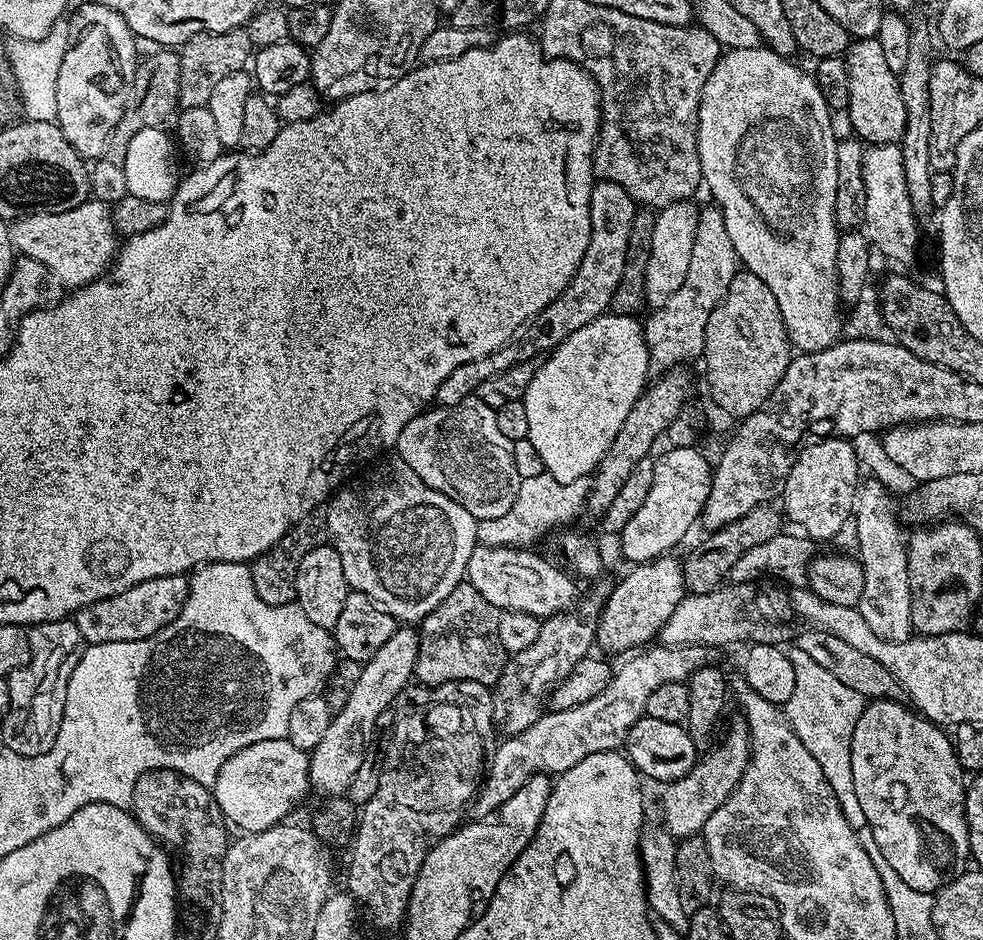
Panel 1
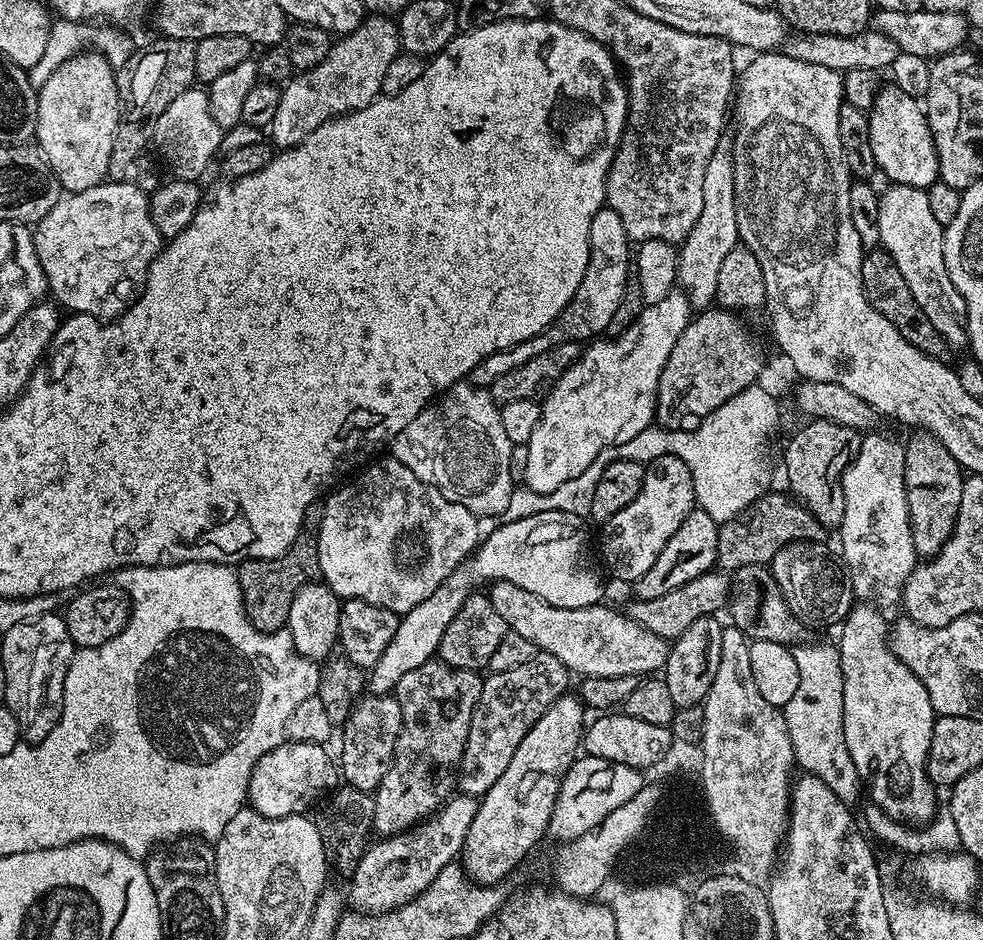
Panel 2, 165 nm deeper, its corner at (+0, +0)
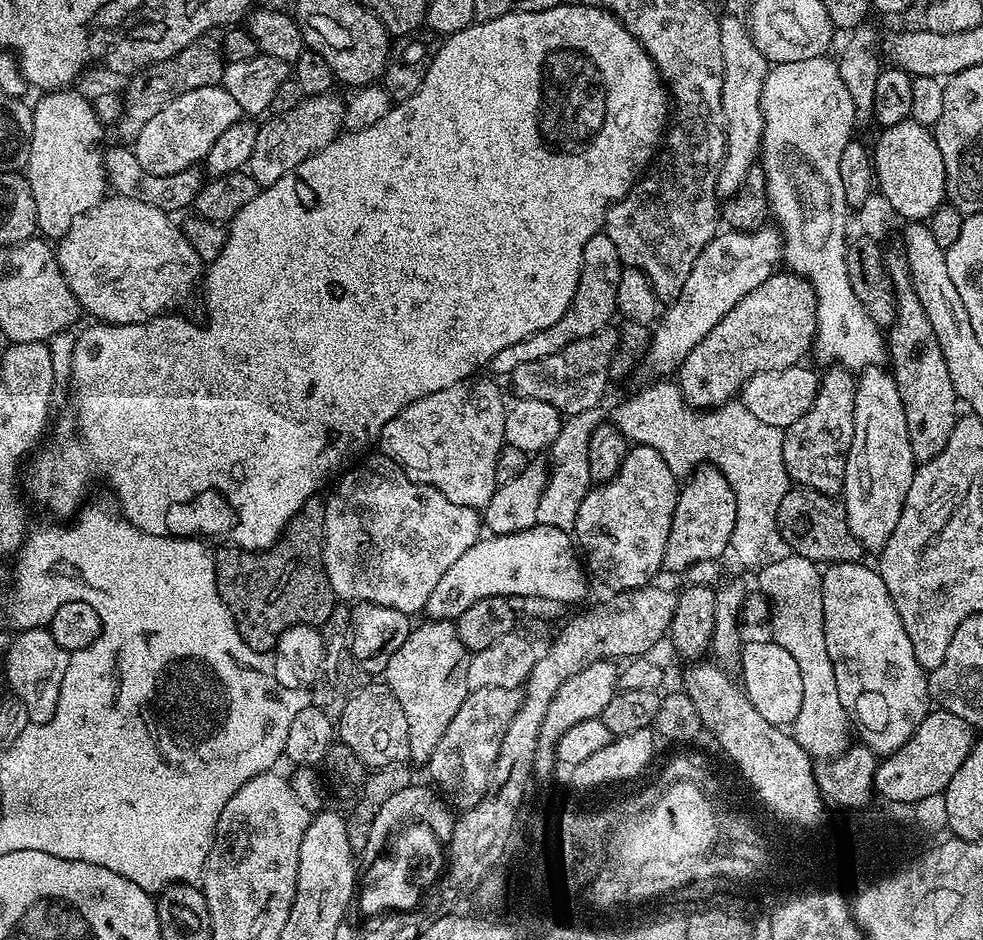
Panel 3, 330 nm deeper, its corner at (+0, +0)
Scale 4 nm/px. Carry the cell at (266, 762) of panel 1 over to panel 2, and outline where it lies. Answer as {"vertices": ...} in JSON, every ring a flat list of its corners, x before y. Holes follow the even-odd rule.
{"vertices":[[285,742,270,750,254,766,254,774,250,774,247,803,266,818,307,813,316,799,319,801,341,783,337,761,328,750,325,745,310,742]]}

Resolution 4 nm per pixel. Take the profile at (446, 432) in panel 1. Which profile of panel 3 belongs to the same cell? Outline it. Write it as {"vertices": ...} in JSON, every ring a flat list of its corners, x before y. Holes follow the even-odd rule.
{"vertices":[[480,378,454,382,454,386,446,386,446,390,438,390,434,394,426,394,426,398,410,402,399,414,390,418,386,426,382,426,378,452,393,460,414,482,434,485,442,494,446,494,446,498,450,498,450,502,483,510,490,498,494,498,498,487,495,470,500,451,505,446,506,399,495,384,495,379,476,379]]}

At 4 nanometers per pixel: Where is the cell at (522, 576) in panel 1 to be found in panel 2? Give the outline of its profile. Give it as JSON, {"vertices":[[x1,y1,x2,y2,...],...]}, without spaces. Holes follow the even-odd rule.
{"vertices":[[505,580,496,581,486,594,510,632,522,634,522,638,534,642,541,652,554,654,554,658,568,667,569,673,576,675,577,672,577,677,652,674,655,668,656,671,663,669,668,657,670,644,665,637,629,620,623,611,604,608,603,603,585,608,550,606,550,602,542,602,538,594,530,594,530,590,522,590,522,586,514,586,514,582]]}

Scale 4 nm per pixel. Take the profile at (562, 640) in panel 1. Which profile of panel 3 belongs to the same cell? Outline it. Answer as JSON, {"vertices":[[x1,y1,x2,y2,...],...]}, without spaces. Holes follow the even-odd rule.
{"vertices":[[487,688,469,691,458,714,446,726,446,734,438,741,434,754,430,754,426,771,432,775,431,783,442,793,453,809,472,808,486,794,491,770,498,758,503,734,518,712,521,701,520,688]]}

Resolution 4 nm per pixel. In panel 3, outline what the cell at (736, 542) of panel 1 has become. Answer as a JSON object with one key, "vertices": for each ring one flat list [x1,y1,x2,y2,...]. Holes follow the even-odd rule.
{"vertices":[[799,486,789,487,778,510,778,522,782,538,786,538,789,549,797,556,810,558,821,566,855,564,865,559,866,549,854,538,843,503,835,496]]}

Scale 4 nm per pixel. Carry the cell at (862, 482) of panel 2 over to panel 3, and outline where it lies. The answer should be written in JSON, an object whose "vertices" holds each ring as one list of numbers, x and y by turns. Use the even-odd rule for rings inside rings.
{"vertices":[[887,367,863,369,856,376,854,438,846,462,842,503,854,538,858,538,869,553,879,553,890,534,894,534,906,502,906,490,910,490,917,467,916,456,910,450,910,434,906,434,906,410,902,410,896,380]]}

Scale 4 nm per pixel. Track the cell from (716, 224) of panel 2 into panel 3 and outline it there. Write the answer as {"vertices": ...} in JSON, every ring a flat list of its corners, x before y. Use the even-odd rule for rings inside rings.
{"vertices":[[736,12,723,13,720,16,720,33,722,34,722,118,724,119,724,157,722,166,718,172,716,194,720,198,729,198,735,195,752,167,760,159,760,147,762,146,762,130,764,119,762,118,762,86,766,82,766,74,770,67,770,61,764,57,762,50,754,44,754,38,748,29,747,19]]}

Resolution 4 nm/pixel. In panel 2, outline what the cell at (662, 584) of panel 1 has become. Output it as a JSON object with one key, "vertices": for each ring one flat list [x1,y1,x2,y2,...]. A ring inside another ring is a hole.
{"vertices":[[693,508,690,514,686,514,686,522,674,530,674,535,670,542,666,542,662,554,658,554,654,566,650,566,642,578,634,581,635,595,642,600,662,598,662,594,670,594,670,590,678,590,678,586,686,586,686,582,713,571,717,567,719,533,720,525,714,518,710,518,710,514,700,508]]}

